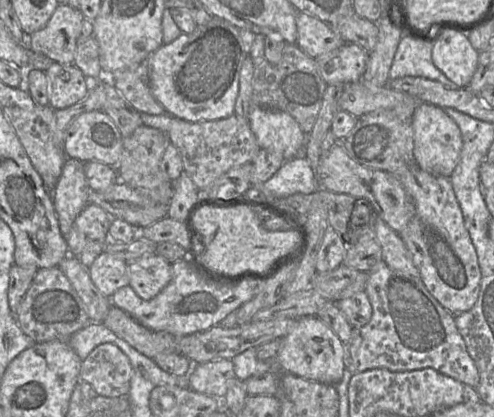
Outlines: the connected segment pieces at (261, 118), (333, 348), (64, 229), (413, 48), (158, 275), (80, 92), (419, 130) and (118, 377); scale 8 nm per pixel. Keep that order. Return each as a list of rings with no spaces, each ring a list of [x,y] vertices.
[[[250,100],[246,118],[262,150],[274,155],[281,155],[285,162],[302,153],[307,135],[289,114],[251,108]]]
[[[317,316],[297,319],[295,328],[282,339],[276,360],[282,372],[325,384],[337,384],[346,375],[345,344]]]
[[[66,158],[61,175],[51,191],[60,231],[65,239],[75,218],[88,204],[89,191],[83,162]]]
[[[413,32],[410,36],[404,35],[390,68],[389,80],[422,77],[439,82],[450,89],[460,89],[433,64],[432,49],[435,42]]]
[[[157,253],[128,263],[129,286],[143,300],[158,295],[170,282],[172,266]]]
[[[54,62],[45,74],[49,106],[54,110],[72,106],[82,101],[88,94],[86,76],[73,63]]]
[[[420,103],[412,116],[412,128],[415,164],[434,176],[450,177],[459,162],[463,145],[461,131],[455,121],[443,108],[428,103]]]
[[[97,346],[81,362],[80,380],[90,384],[98,396],[128,396],[133,368],[129,358],[117,346]]]

